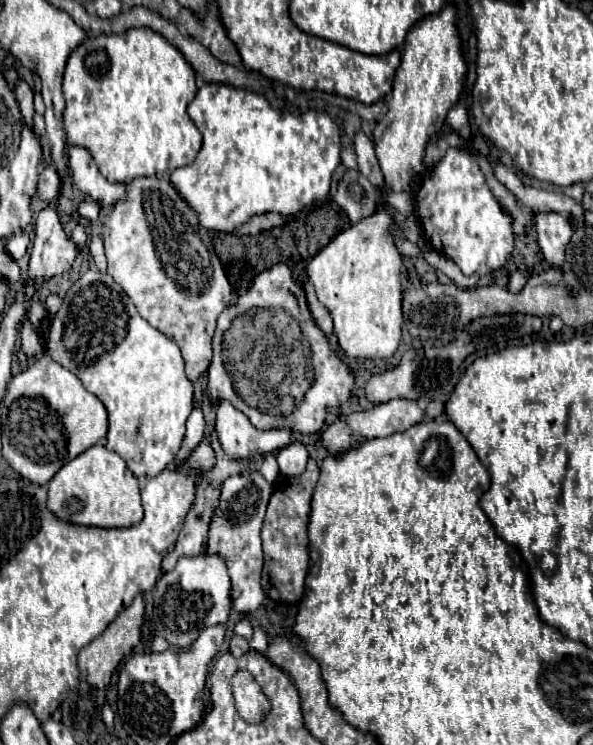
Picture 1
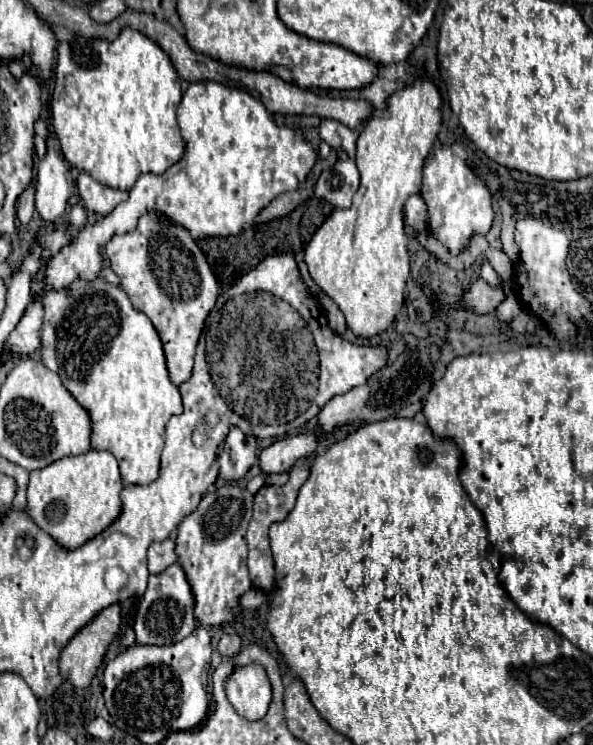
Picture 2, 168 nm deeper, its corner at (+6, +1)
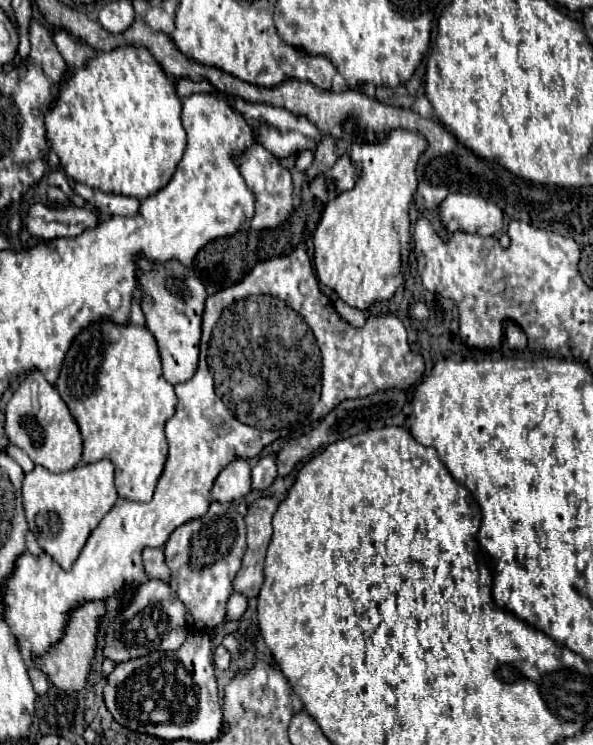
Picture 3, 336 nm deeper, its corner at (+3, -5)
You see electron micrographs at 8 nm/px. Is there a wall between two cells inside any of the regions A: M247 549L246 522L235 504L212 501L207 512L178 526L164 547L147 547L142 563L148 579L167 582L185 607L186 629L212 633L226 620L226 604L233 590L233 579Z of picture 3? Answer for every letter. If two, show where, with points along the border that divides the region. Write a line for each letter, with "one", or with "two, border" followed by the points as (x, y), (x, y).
A: two, border (162, 547), (164, 563), (169, 571), (168, 582)

